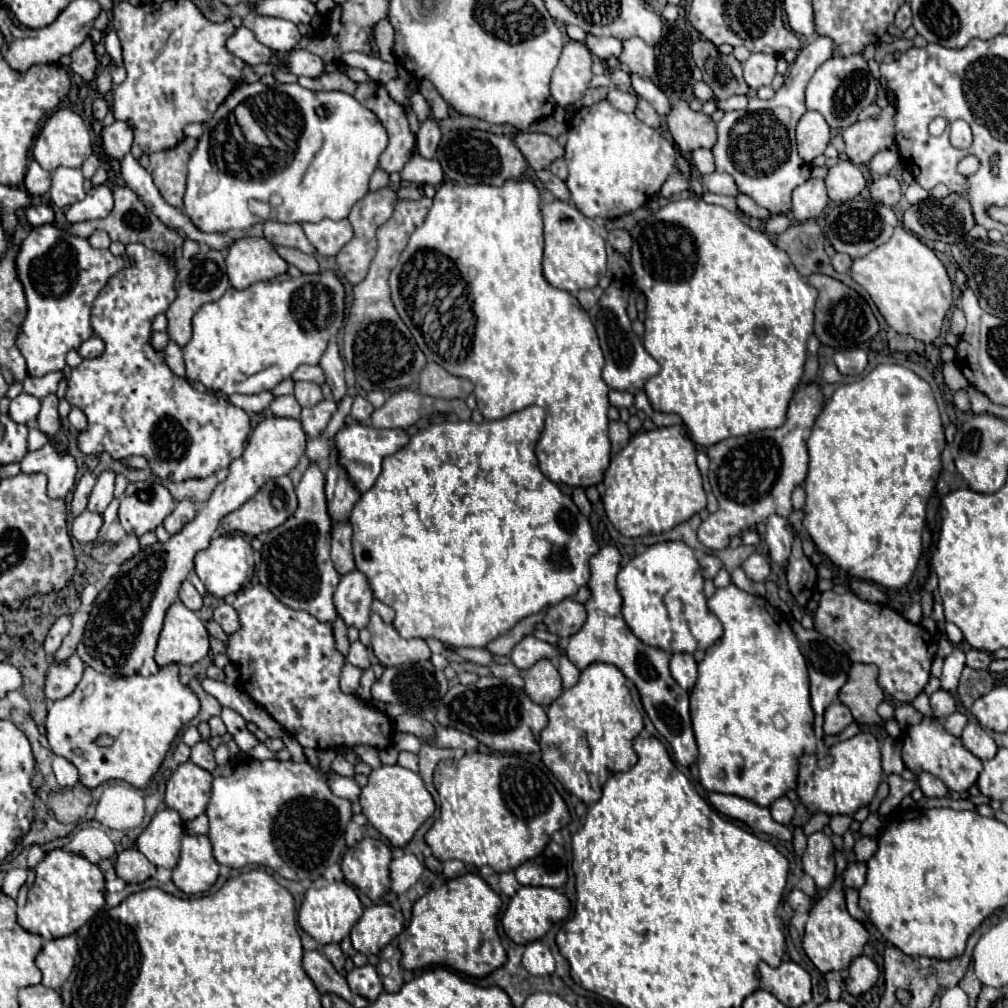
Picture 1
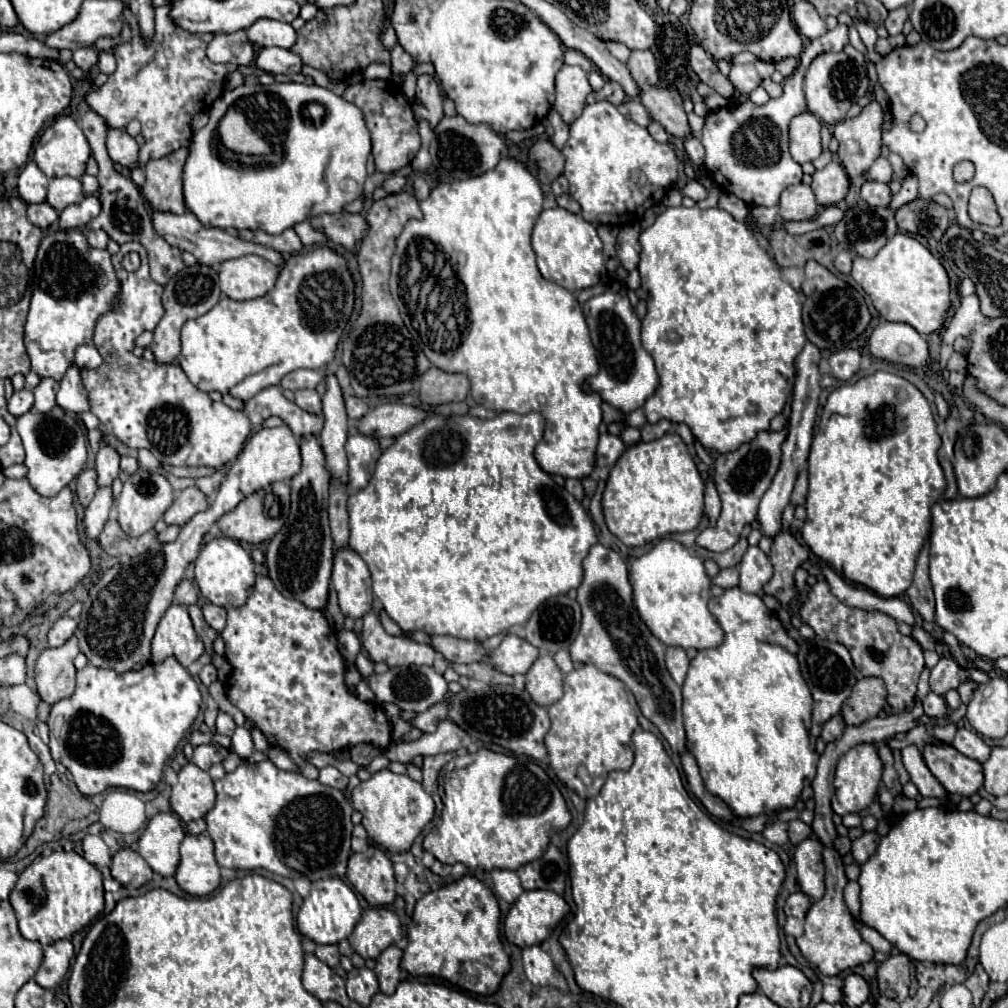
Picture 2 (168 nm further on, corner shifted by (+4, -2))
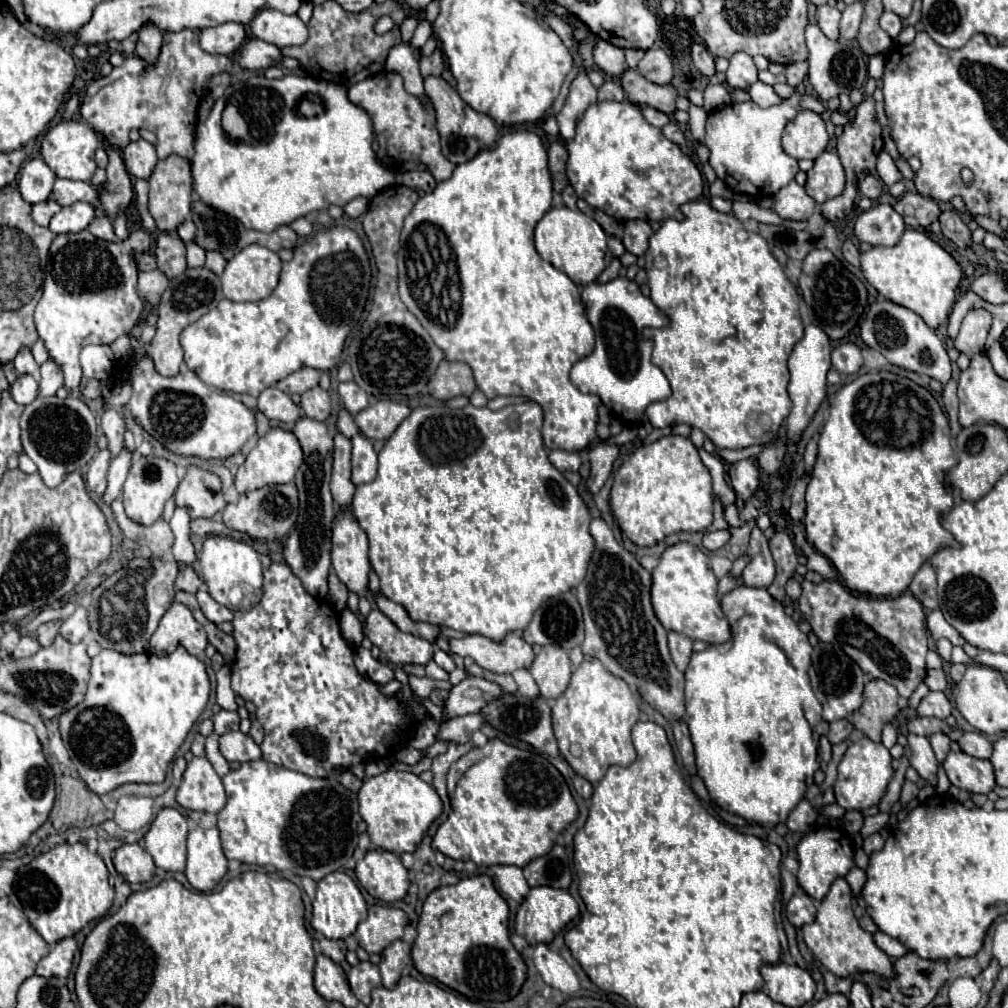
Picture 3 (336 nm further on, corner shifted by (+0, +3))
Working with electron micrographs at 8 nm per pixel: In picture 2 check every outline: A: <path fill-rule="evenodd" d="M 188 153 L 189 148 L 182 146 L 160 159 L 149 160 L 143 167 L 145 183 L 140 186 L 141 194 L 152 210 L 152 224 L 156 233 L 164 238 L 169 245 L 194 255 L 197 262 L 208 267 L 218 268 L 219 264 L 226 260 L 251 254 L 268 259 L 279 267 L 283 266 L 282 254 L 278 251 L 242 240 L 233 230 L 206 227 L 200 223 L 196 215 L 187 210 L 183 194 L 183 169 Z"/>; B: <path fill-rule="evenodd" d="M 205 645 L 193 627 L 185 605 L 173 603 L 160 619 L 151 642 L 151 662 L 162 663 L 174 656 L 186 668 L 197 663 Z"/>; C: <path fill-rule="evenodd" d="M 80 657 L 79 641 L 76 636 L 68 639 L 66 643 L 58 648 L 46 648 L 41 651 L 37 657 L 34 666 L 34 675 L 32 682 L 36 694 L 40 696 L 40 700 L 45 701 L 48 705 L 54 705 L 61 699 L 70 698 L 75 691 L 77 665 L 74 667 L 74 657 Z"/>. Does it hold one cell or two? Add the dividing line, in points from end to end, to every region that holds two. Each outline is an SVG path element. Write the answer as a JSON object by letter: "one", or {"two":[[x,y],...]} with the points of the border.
{"A":{"two":[[187,210],[181,214],[159,210],[152,211]]},"B":"one","C":"one"}

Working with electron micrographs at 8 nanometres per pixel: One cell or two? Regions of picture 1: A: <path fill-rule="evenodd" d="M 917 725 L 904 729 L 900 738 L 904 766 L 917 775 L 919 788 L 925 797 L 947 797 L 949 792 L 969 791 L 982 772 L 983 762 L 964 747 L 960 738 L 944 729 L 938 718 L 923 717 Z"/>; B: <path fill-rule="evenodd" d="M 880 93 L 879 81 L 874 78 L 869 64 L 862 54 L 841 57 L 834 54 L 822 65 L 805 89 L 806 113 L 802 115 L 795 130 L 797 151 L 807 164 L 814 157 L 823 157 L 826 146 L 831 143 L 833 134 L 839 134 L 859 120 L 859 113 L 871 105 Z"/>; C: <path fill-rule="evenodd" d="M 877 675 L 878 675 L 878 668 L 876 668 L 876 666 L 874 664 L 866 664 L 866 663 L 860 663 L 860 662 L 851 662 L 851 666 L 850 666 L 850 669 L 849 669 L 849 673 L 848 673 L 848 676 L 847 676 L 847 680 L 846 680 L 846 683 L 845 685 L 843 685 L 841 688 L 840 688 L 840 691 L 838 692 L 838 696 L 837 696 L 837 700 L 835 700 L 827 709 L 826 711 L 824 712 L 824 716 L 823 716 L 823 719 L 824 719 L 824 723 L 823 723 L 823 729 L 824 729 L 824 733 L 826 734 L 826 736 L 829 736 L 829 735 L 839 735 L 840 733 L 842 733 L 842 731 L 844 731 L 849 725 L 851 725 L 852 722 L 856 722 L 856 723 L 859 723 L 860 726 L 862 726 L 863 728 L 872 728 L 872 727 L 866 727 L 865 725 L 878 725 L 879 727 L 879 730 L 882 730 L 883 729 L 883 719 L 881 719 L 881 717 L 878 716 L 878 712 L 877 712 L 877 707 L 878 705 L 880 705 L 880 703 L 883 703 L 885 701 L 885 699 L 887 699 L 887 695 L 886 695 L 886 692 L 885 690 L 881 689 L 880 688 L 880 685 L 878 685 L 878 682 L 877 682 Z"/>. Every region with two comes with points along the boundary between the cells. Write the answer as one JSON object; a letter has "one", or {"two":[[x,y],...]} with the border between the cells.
{"A":{"two":[[917,776],[924,771],[930,772],[937,776],[949,791]]},"B":{"two":[[807,110],[816,110],[833,133]]},"C":{"two":[[837,700],[850,711],[854,721]]}}

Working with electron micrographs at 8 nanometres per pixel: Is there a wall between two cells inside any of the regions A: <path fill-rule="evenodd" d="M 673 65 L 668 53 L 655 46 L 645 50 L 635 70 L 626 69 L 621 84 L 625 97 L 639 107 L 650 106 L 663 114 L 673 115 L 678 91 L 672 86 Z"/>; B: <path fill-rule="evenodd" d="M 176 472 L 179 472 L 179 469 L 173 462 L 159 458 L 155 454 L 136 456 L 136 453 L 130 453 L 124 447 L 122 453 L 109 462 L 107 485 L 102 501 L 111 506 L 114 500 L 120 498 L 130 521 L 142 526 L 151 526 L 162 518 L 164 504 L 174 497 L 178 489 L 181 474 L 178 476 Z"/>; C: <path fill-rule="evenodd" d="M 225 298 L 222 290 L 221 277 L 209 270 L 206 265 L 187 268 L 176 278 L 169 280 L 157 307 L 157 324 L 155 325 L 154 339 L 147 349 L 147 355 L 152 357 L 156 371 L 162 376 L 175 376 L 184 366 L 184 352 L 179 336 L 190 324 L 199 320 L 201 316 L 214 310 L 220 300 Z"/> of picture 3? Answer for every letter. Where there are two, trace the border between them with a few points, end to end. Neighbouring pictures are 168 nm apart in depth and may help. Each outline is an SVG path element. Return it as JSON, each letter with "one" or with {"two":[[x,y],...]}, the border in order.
{"A":{"two":[[634,70],[655,83],[670,83]]},"B":{"two":[[135,455],[123,482],[120,497]]},"C":"one"}

